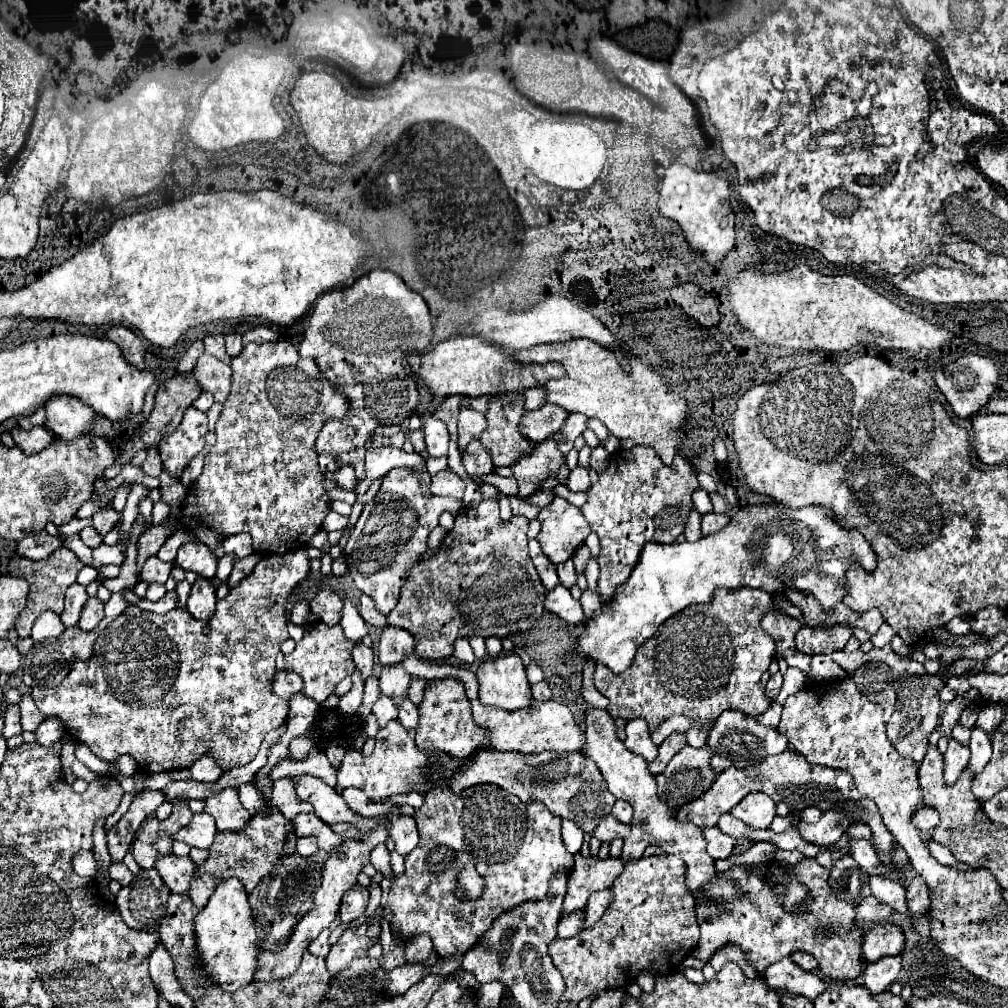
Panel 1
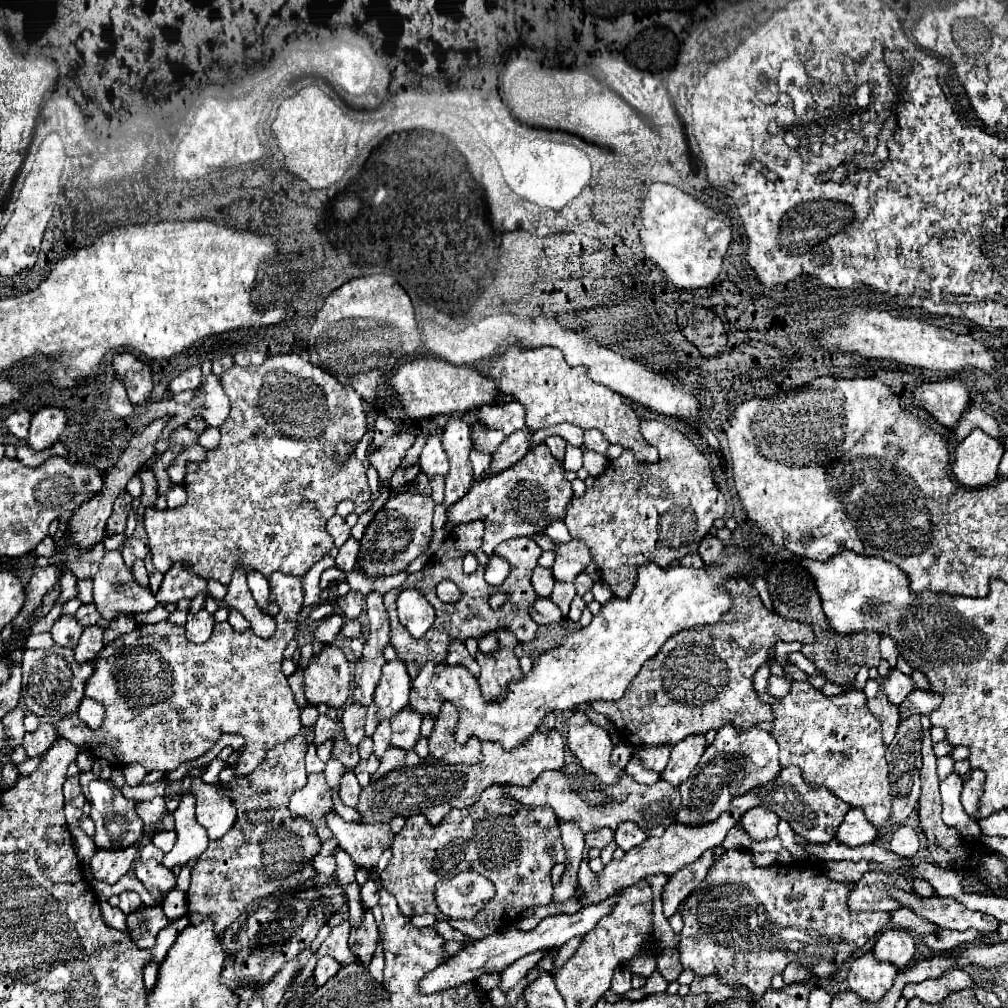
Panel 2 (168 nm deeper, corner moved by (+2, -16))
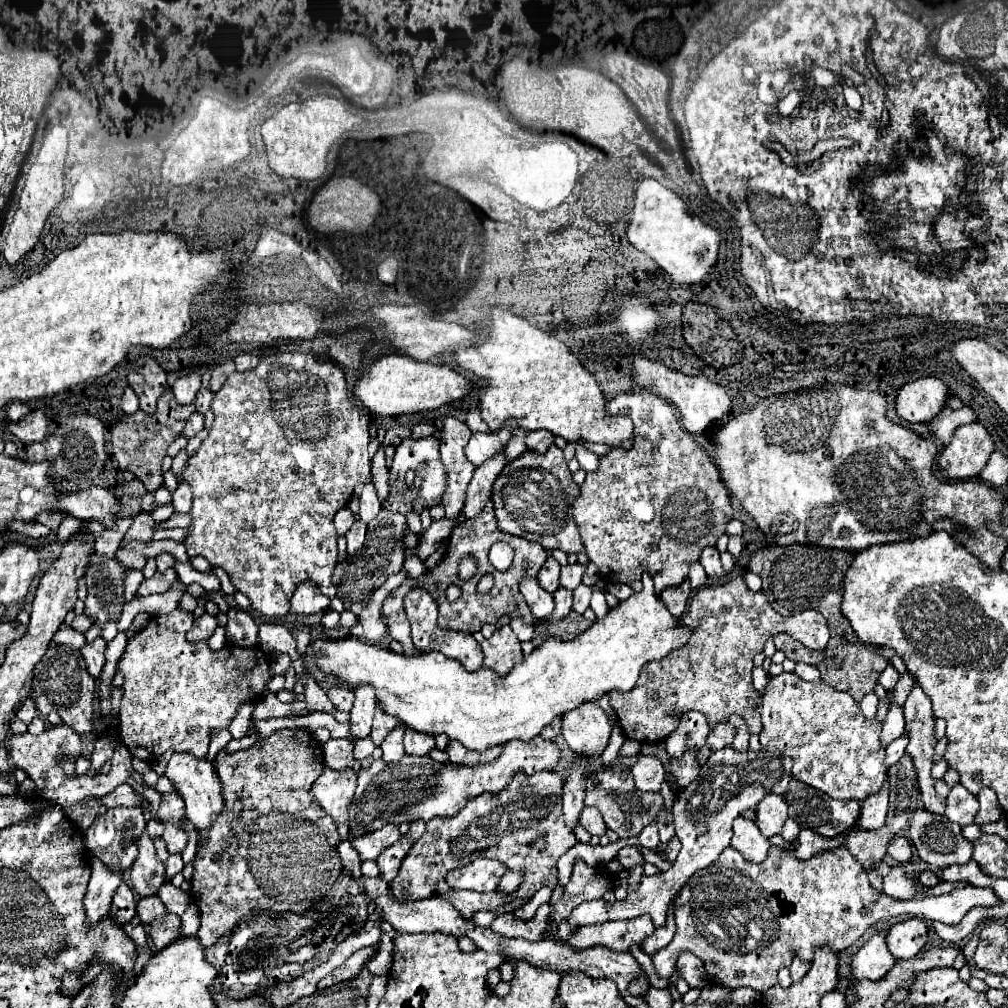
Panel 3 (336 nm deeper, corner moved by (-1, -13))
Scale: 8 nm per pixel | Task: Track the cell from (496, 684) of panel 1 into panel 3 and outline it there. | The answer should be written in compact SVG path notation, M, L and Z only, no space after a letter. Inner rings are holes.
M509 625L497 629L491 639L483 641L481 649L485 653L483 667L489 667L499 675L507 675L517 663L523 661L521 643Z

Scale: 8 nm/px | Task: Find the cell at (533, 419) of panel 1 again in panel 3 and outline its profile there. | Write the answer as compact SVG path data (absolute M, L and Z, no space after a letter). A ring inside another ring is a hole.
M499 453L497 457L491 457L481 467L475 469L475 475L467 489L467 501L463 505L465 519L475 519L477 513L481 513L485 503L491 499L493 483L503 467L505 467L505 453Z

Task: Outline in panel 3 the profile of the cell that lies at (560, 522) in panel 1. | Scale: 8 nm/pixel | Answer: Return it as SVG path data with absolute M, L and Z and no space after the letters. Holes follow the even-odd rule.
M581 563L563 567L563 569L561 569L561 587L565 587L565 589L575 589L575 587L581 583L583 571L585 571L585 565L581 565Z

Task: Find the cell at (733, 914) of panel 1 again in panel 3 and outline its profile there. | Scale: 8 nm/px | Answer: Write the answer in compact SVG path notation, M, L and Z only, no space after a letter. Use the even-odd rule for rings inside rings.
M729 847L713 865L709 865L709 869L697 871L685 883L685 889L681 889L681 893L675 899L675 937L665 949L655 953L651 959L657 969L657 975L661 979L669 979L669 969L675 969L679 953L691 951L703 961L707 977L713 985L723 985L731 989L751 987L759 993L765 993L769 987L777 985L777 971L781 967L789 967L793 957L813 961L815 949L823 945L827 945L833 951L843 951L851 947L877 921L907 915L919 917L923 921L941 921L947 925L955 925L969 909L977 905L993 907L997 903L1001 903L1001 899L993 893L993 889L979 889L971 885L939 897L923 897L911 901L891 899L883 893L877 893L869 885L865 869L857 865L857 859L845 847L823 851L807 861L797 859L795 851L791 849L771 847L767 859L759 865L745 861L739 851Z

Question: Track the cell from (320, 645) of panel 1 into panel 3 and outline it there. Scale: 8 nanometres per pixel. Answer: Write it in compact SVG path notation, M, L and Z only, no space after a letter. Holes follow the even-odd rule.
M335 685L329 689L329 699L337 711L351 711L355 693L351 689L345 689L345 685Z

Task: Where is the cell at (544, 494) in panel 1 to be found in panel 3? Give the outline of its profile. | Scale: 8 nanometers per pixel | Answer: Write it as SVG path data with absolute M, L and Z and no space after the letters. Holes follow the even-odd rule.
M649 391L621 393L621 395L613 397L613 399L607 399L605 411L609 415L627 415L633 421L633 427L635 427L633 429L633 441L635 443L633 443L633 447L629 451L612 446L607 455L599 457L599 467L595 471L587 473L587 477L585 477L585 481L581 485L581 495L573 503L573 519L575 519L577 527L579 527L579 535L581 535L583 543L585 543L585 551L587 551L591 563L597 565L597 569L599 569L599 573L601 573L601 577L605 581L609 581L609 583L627 583L633 591L641 591L641 575L643 573L649 573L653 577L653 581L655 581L655 593L661 595L663 589L681 585L687 579L687 575L689 575L689 565L695 563L695 561L699 561L701 551L705 547L709 547L709 545L715 545L717 539L725 533L725 525L733 519L733 507L731 507L731 501L729 501L729 491L721 483L719 473L717 473L717 467L709 459L707 451L695 443L695 439L693 439L691 433L685 433L685 429L681 429L681 421L677 417L677 411L669 403L665 403L661 397L657 397L657 395L649 393Z

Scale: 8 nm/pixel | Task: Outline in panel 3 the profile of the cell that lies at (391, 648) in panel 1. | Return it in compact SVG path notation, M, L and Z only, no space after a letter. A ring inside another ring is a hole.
M381 709L375 713L375 719L373 719L373 729L371 729L371 739L375 745L381 745L381 741L389 735L391 729L395 729L399 721L395 717L389 717L387 713L381 713Z

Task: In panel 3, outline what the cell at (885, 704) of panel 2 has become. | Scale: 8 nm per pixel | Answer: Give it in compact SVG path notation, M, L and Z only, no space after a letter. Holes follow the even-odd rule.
M891 705L887 711L887 719L881 729L881 745L887 747L891 741L901 737L905 731L905 721L903 721L903 709L899 705Z

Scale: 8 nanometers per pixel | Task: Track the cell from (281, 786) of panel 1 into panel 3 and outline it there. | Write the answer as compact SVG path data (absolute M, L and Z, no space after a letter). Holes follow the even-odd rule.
M353 769L331 771L325 773L313 783L311 795L319 801L319 805L333 817L341 839L349 839L349 803L353 799L357 787L357 775Z

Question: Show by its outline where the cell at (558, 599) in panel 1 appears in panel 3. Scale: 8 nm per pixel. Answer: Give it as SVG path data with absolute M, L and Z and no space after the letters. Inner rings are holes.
M523 577L519 583L519 591L523 593L527 605L531 607L531 613L535 619L545 619L553 611L553 597L551 593L545 593L545 589L539 587L537 579Z

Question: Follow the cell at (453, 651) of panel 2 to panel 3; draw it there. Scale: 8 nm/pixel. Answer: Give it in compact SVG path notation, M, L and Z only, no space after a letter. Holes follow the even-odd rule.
M417 587L413 589L407 597L405 597L405 611L407 617L411 621L411 637L413 643L419 651L441 651L447 657L453 657L457 661L463 663L463 667L467 671L477 671L483 665L483 651L481 645L473 639L471 633L465 631L455 631L455 629L441 629L437 624L438 607L437 603L433 601L433 597L429 597L429 593L425 593L425 589Z

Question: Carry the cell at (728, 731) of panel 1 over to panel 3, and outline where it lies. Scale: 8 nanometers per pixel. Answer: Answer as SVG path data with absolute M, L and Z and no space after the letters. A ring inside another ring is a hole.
M733 747L719 749L709 757L709 761L701 767L701 777L693 781L687 789L683 789L673 805L673 823L677 829L677 837L683 843L679 857L675 859L669 871L663 871L655 877L643 877L641 887L635 893L629 893L625 901L589 901L581 903L571 913L573 925L593 925L617 919L631 919L643 913L649 913L655 927L663 927L667 921L667 911L683 889L685 881L699 869L709 867L723 849L731 843L731 829L735 817L739 817L745 809L755 809L765 795L777 793L783 795L791 781L793 761L785 757L781 751L773 747L763 747L761 751L735 751Z

